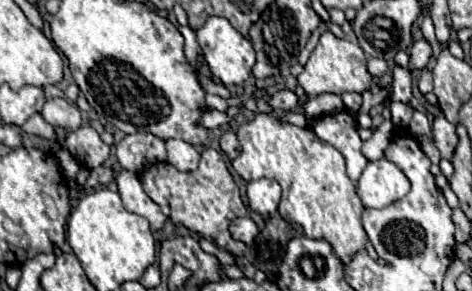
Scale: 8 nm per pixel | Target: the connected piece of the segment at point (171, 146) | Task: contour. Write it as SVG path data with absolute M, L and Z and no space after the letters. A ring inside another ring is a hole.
M166 140L166 152L168 152L168 162L176 166L180 172L192 172L198 168L200 154L196 148L184 140Z

